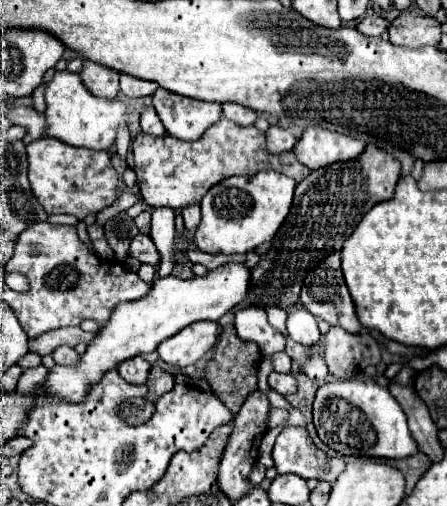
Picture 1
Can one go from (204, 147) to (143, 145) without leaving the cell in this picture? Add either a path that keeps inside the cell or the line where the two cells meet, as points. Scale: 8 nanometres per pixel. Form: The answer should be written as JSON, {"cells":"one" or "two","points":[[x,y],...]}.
{"cells":"one","points":[[214,147],[194,176],[163,181],[145,148]]}

